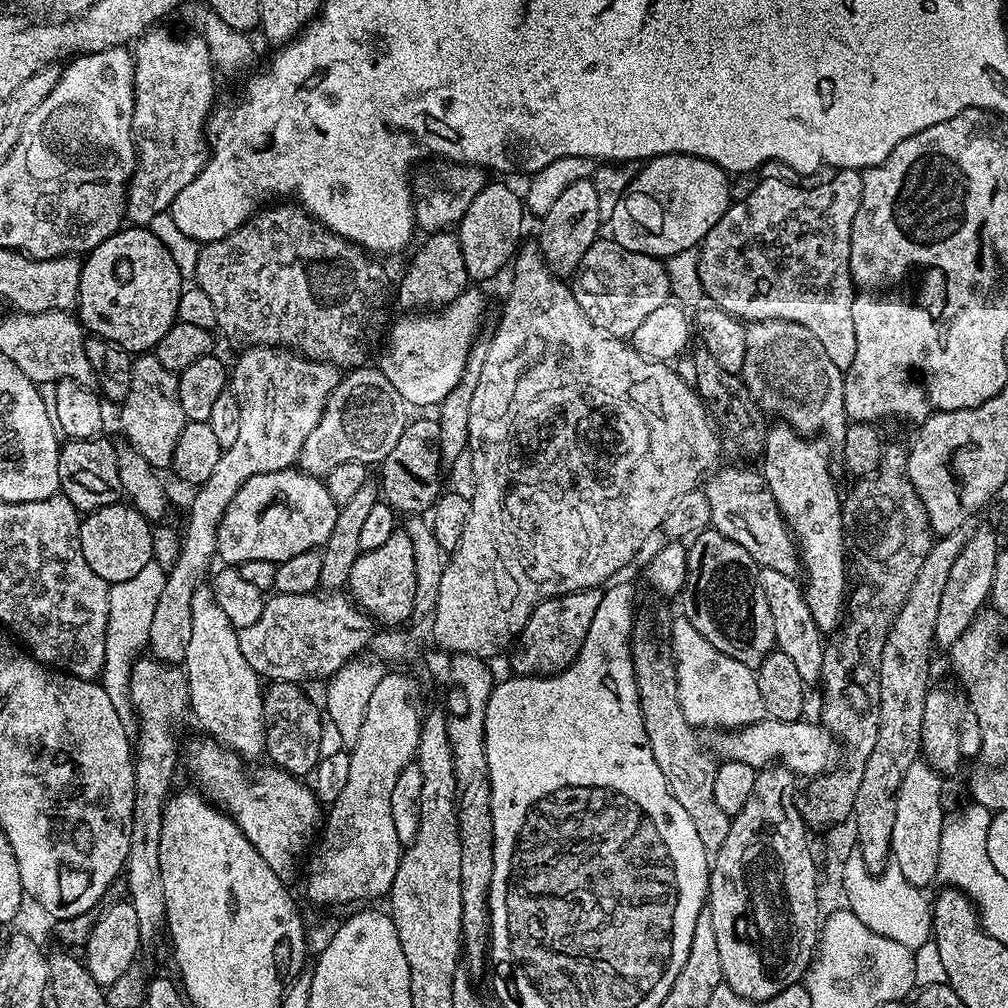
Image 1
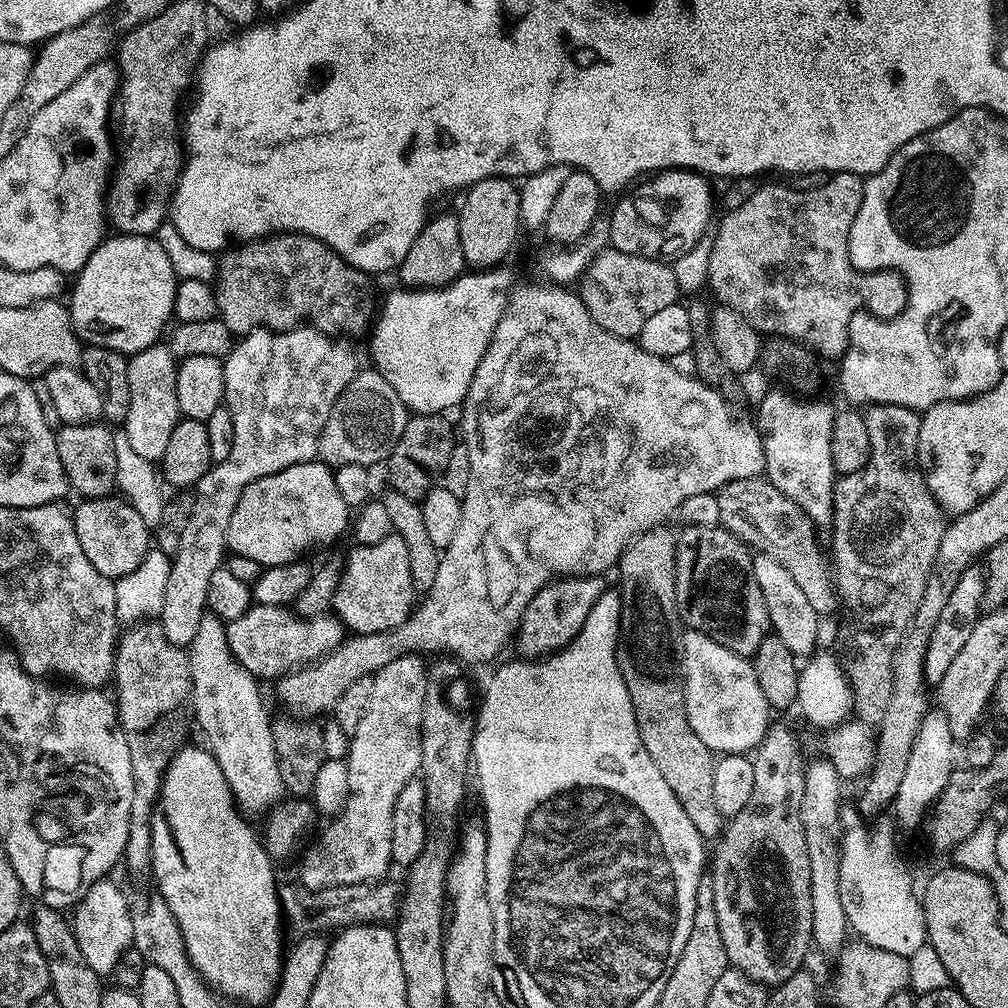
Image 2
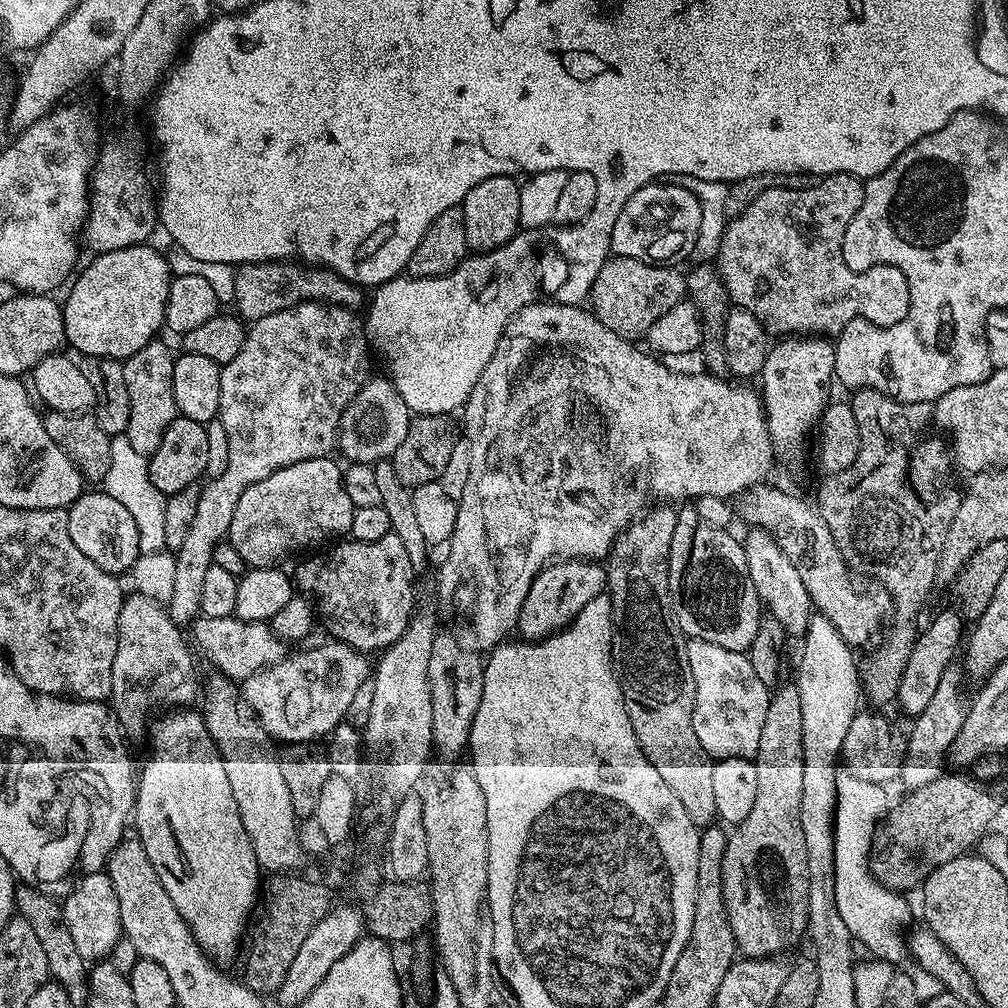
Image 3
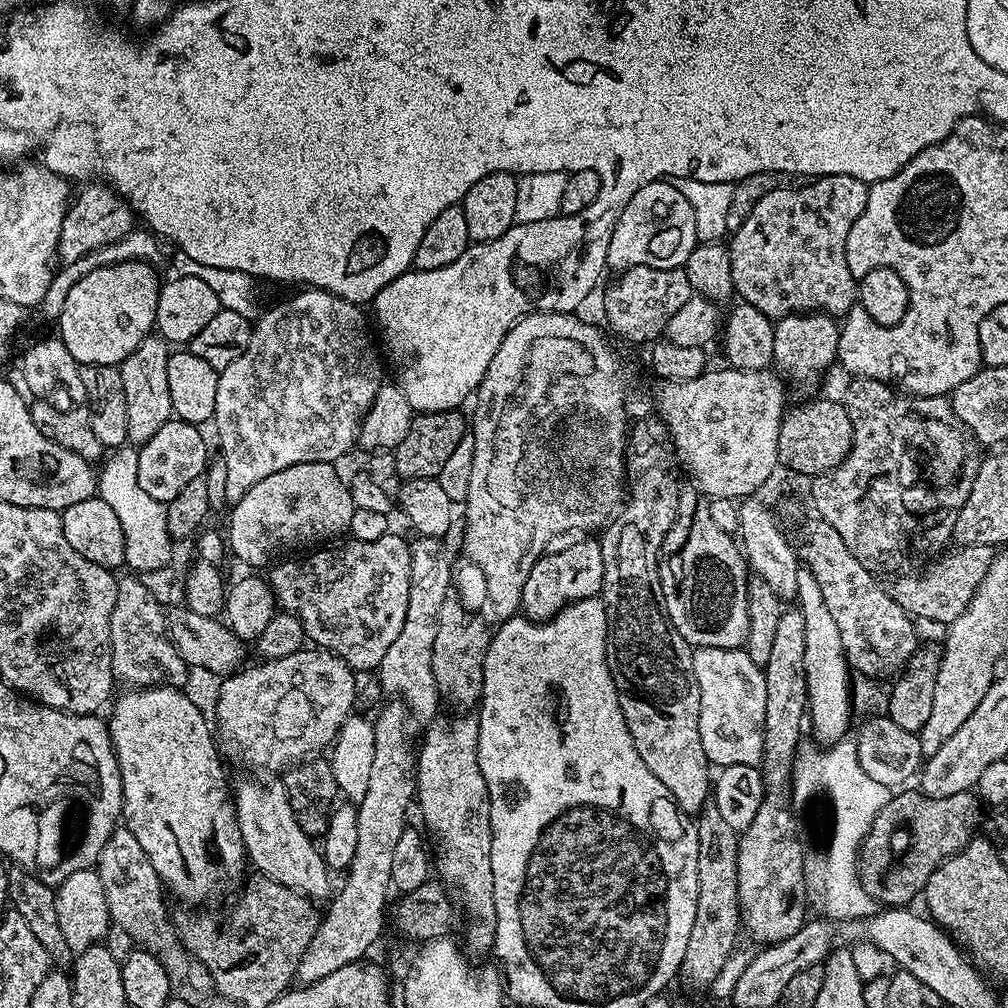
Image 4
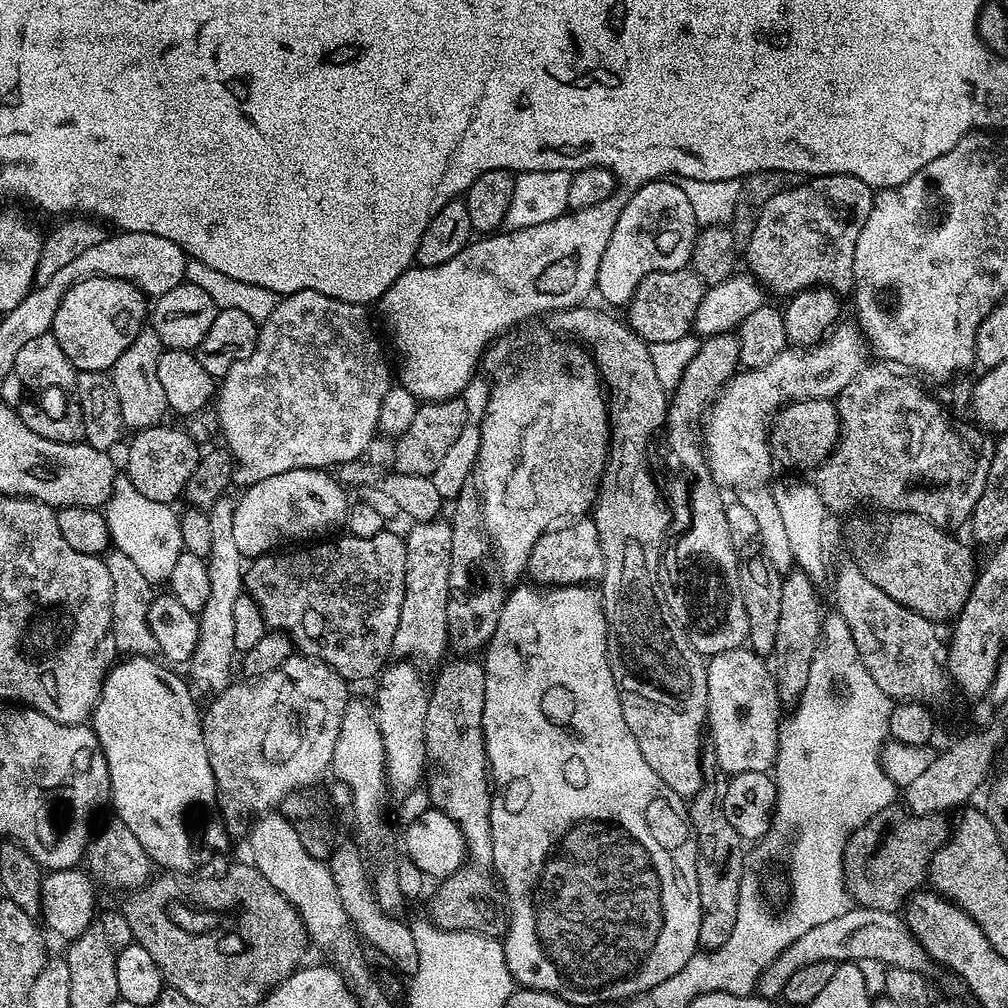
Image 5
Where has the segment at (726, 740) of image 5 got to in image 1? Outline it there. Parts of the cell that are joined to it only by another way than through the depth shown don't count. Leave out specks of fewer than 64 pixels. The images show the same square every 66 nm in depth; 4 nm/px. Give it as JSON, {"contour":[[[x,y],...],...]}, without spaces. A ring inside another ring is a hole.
{"contour":[[[683,614],[672,621],[672,657],[676,660],[676,681],[678,682],[678,702],[686,722],[694,726],[700,724],[729,724],[737,730],[757,723],[766,716],[762,706],[762,694],[753,669],[742,662],[714,650]]]}

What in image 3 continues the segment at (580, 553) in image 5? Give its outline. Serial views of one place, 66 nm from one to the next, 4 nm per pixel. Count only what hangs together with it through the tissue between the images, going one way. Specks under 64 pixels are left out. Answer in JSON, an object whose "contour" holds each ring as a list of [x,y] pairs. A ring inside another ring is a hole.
{"contour":[[[562,560],[543,568],[530,582],[530,594],[526,594],[526,602],[522,602],[520,617],[516,623],[525,641],[544,640],[547,636],[563,630],[576,615],[586,606],[586,602],[594,602],[594,598],[605,595],[608,587],[608,574],[603,563],[594,560]]]}

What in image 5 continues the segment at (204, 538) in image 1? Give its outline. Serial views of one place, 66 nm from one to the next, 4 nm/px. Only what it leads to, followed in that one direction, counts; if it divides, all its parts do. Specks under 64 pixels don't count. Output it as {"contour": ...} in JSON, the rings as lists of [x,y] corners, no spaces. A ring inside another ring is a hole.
{"contour":[[[302,290],[289,296],[277,299],[274,314],[260,324],[258,342],[254,346],[254,354],[242,362],[230,366],[230,370],[218,384],[218,412],[220,414],[220,430],[224,434],[223,443],[232,454],[234,461],[234,480],[240,486],[257,484],[262,478],[274,478],[274,474],[286,474],[286,470],[299,468],[331,469],[361,459],[367,453],[370,442],[378,434],[379,414],[382,410],[383,399],[394,384],[394,372],[388,369],[388,360],[384,357],[384,348],[372,329],[372,320],[368,317],[369,309],[363,304],[342,302],[338,298],[330,298],[326,294],[318,294],[314,290]]]}

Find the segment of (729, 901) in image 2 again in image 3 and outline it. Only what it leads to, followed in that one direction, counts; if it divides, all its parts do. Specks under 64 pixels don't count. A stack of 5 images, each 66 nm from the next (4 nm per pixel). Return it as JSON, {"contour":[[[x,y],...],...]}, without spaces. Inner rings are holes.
{"contour":[[[795,683],[783,684],[769,695],[766,722],[762,722],[762,738],[758,738],[754,757],[758,770],[758,795],[754,798],[754,807],[741,824],[731,829],[726,854],[722,858],[726,918],[734,932],[737,949],[748,958],[779,957],[787,948],[805,939],[808,930],[808,863],[806,838],[800,821],[804,773],[802,709]]]}

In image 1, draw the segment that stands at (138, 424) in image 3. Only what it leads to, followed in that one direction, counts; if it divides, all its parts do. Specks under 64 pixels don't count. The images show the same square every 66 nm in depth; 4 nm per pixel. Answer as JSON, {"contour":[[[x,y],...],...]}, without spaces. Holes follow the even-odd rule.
{"contour":[[[140,354],[132,362],[132,381],[130,394],[119,405],[120,428],[128,438],[127,443],[150,462],[157,470],[168,470],[172,467],[174,446],[186,423],[182,414],[182,402],[178,402],[177,373],[166,370],[154,354]]]}

